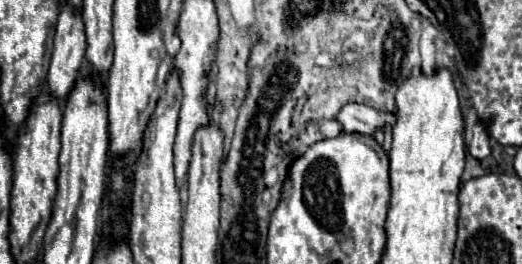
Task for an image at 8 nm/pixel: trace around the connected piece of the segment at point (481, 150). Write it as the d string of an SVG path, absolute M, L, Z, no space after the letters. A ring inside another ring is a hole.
M477 122L475 128L473 128L473 138L471 138L471 144L469 144L469 152L477 160L483 160L483 158L487 158L491 154L489 134L487 134L487 130L485 130L485 126L481 122Z

